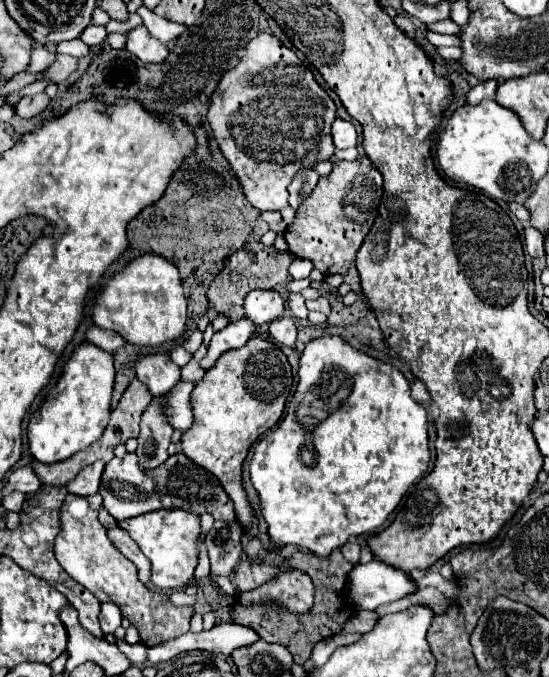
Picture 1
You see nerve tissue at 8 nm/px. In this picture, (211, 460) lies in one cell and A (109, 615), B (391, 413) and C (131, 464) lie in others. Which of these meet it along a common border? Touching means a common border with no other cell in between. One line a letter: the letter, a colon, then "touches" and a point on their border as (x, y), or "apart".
A: apart
B: touches (278, 422)
C: touches (217, 480)

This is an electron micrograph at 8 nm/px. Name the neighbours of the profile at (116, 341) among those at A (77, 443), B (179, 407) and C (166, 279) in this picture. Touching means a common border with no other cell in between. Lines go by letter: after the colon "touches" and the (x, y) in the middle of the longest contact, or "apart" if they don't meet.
A: touches (99, 347)
B: apart
C: touches (112, 330)

